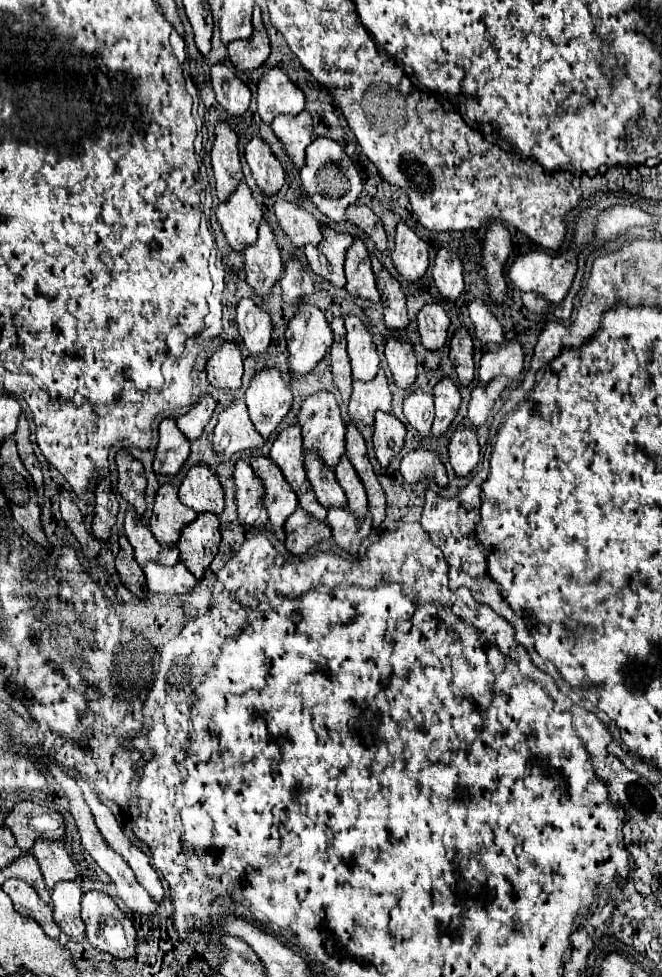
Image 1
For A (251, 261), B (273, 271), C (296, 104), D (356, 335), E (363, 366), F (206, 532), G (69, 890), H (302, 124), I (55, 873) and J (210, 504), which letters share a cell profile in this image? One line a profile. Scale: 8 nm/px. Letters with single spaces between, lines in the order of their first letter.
A B
C
D E
F
G
H
I
J

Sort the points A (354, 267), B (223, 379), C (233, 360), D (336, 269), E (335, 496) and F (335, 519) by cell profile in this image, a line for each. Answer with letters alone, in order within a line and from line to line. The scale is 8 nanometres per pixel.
A
B C
D
E
F

